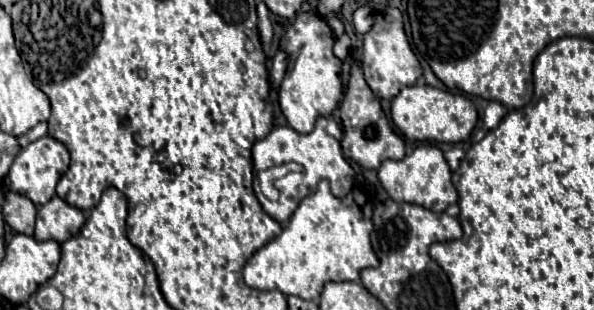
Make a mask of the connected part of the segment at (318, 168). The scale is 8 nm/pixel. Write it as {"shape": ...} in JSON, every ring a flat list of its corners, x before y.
{"shape":[[319,117,317,123,315,123,315,129,307,135,301,135,287,125,285,127,275,127,265,139,257,141,251,149,253,171,257,173,257,171,271,169,275,165,295,161,295,163,301,163,305,167,305,177,311,175,311,177,317,177,317,179,325,179,325,181,329,181,331,193,335,197,345,197,353,189,355,171,345,161,345,157,341,153,341,137,343,137,343,131,341,131,339,123,335,123,333,117]]}

